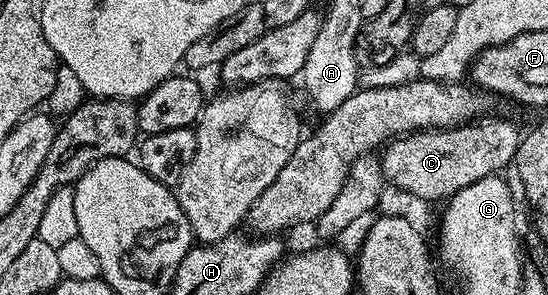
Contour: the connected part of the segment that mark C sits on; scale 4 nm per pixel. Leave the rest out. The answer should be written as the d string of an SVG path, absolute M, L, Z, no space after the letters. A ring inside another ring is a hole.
M490 119L459 128L411 132L389 141L380 156L385 183L395 184L422 200L445 201L464 190L464 186L501 173L501 168L509 169L518 149L520 131L510 120Z

